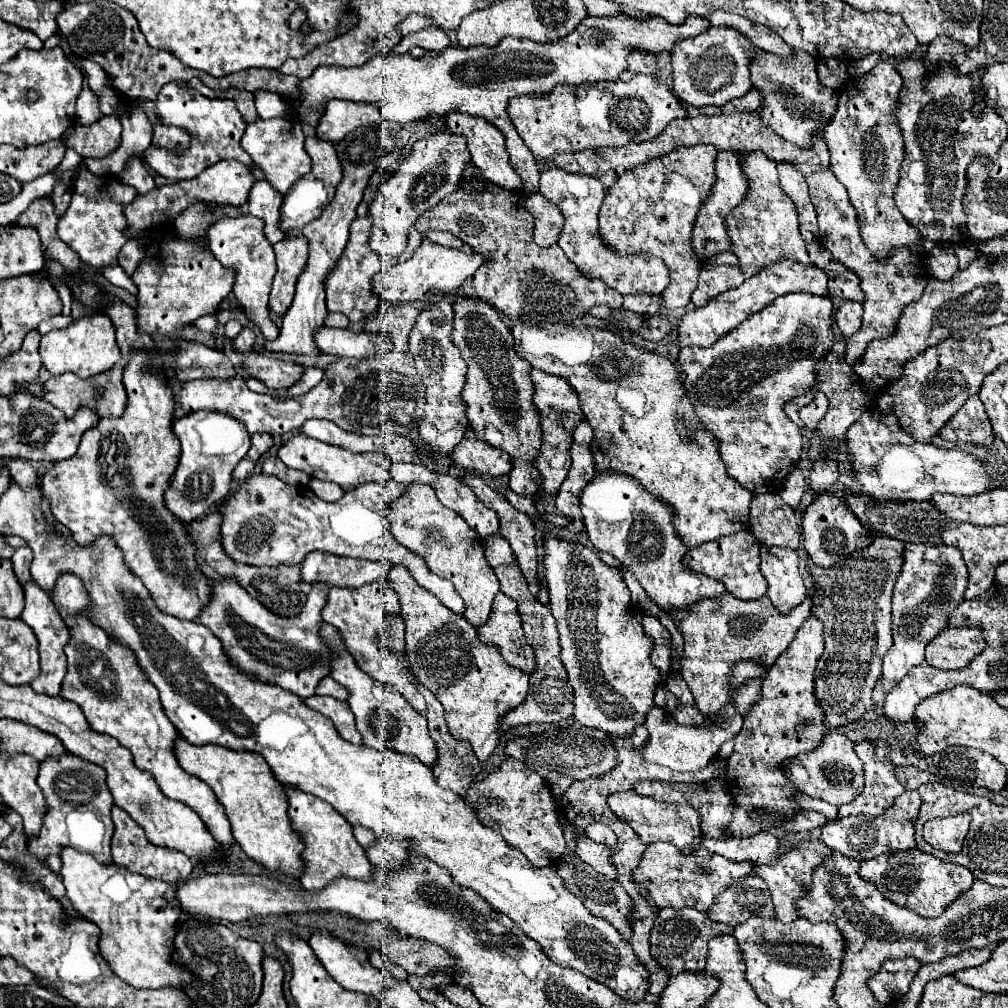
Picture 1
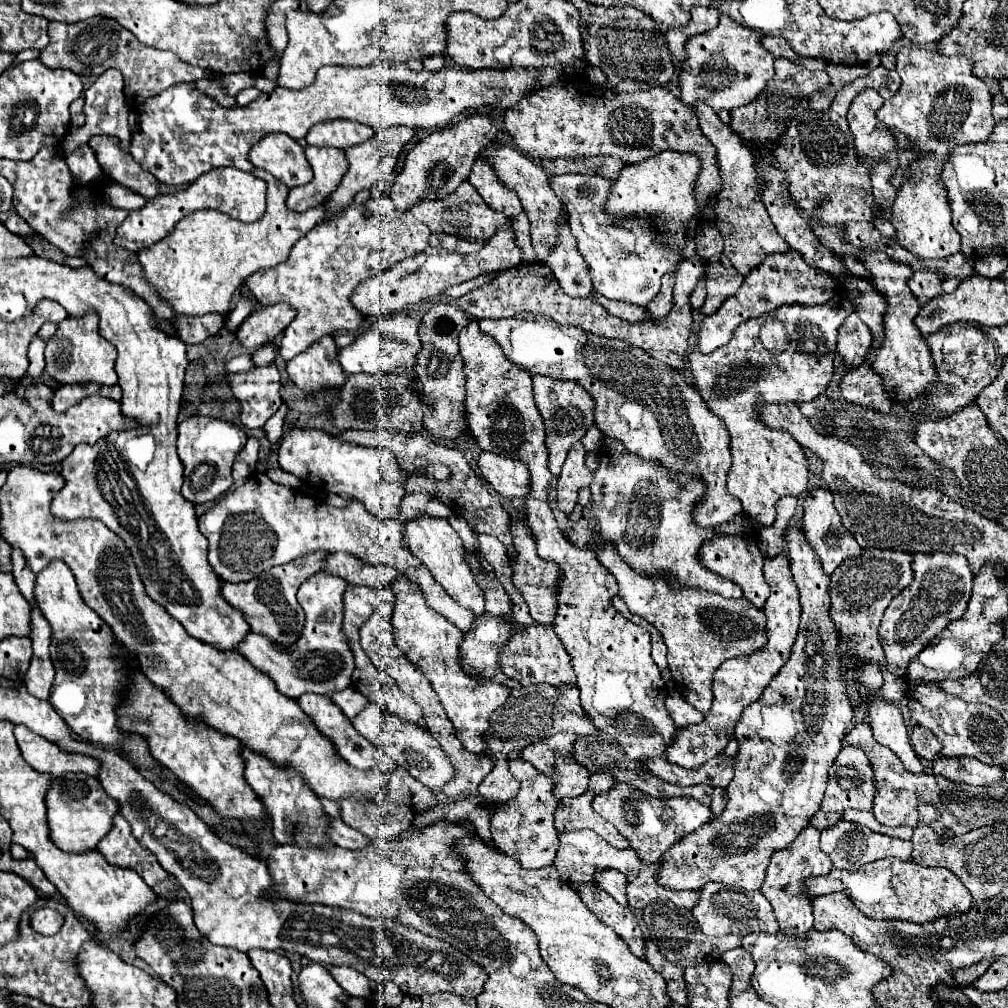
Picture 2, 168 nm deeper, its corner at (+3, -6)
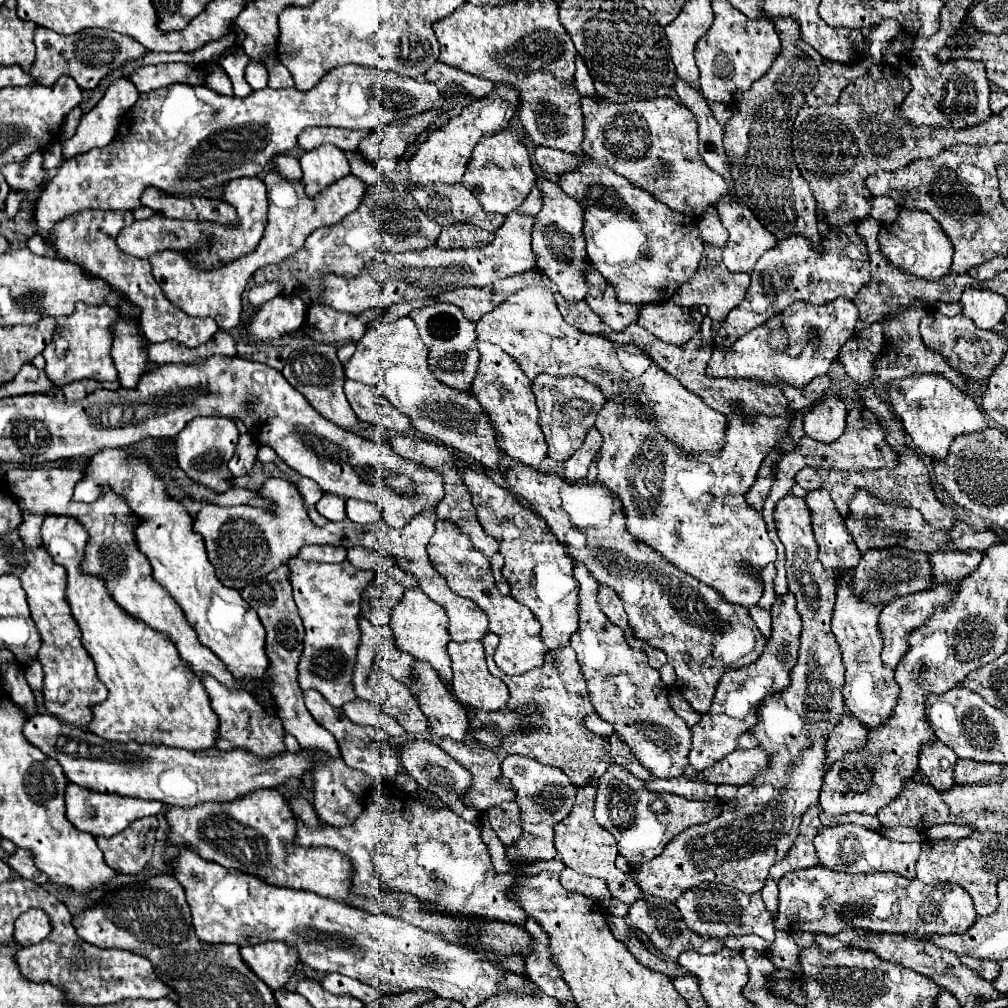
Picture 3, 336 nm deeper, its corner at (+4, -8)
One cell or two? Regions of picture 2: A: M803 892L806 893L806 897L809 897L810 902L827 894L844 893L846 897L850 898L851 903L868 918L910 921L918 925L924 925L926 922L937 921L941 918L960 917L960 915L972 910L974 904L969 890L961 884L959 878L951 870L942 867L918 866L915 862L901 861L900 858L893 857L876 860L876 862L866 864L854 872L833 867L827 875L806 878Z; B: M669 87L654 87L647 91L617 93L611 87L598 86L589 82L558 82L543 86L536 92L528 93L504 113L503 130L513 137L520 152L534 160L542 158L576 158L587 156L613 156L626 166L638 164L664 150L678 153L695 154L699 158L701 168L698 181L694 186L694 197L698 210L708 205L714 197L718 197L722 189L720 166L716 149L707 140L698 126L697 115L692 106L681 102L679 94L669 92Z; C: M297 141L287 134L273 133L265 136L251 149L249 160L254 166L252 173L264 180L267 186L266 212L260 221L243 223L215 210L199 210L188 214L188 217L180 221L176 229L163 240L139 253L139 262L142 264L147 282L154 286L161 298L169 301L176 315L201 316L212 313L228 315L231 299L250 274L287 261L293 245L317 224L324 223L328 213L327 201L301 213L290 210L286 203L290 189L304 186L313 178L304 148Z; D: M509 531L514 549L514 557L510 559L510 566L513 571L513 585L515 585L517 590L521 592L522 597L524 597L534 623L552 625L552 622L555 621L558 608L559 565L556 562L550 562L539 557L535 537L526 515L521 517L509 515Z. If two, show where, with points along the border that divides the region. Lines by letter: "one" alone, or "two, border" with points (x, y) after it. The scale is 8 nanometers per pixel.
A: one
B: one
C: two, border (254, 167), (256, 166), (268, 171), (290, 188)
D: one

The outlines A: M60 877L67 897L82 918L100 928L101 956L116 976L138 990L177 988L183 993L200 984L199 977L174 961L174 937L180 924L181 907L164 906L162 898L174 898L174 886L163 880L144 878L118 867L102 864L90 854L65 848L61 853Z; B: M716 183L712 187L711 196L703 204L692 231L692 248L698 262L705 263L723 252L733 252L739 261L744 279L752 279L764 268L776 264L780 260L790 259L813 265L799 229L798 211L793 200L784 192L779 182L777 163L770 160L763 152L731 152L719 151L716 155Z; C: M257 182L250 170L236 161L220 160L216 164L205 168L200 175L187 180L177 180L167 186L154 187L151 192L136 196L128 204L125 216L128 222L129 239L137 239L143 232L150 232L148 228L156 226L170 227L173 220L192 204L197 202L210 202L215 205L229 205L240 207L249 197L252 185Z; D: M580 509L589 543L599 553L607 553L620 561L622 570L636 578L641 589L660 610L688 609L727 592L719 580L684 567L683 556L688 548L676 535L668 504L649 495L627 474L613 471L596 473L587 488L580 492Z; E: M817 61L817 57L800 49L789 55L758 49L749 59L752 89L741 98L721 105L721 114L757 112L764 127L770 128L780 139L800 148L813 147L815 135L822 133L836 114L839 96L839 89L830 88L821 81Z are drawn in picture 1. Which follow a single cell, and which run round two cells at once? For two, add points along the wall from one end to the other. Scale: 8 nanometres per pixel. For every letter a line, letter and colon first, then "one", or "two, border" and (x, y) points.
A: one
B: two, border (741, 153), (742, 169), (749, 181), (749, 186), (747, 195), (725, 216), (731, 250)
C: one
D: one
E: two, border (752, 89), (754, 88), (760, 97), (757, 111)

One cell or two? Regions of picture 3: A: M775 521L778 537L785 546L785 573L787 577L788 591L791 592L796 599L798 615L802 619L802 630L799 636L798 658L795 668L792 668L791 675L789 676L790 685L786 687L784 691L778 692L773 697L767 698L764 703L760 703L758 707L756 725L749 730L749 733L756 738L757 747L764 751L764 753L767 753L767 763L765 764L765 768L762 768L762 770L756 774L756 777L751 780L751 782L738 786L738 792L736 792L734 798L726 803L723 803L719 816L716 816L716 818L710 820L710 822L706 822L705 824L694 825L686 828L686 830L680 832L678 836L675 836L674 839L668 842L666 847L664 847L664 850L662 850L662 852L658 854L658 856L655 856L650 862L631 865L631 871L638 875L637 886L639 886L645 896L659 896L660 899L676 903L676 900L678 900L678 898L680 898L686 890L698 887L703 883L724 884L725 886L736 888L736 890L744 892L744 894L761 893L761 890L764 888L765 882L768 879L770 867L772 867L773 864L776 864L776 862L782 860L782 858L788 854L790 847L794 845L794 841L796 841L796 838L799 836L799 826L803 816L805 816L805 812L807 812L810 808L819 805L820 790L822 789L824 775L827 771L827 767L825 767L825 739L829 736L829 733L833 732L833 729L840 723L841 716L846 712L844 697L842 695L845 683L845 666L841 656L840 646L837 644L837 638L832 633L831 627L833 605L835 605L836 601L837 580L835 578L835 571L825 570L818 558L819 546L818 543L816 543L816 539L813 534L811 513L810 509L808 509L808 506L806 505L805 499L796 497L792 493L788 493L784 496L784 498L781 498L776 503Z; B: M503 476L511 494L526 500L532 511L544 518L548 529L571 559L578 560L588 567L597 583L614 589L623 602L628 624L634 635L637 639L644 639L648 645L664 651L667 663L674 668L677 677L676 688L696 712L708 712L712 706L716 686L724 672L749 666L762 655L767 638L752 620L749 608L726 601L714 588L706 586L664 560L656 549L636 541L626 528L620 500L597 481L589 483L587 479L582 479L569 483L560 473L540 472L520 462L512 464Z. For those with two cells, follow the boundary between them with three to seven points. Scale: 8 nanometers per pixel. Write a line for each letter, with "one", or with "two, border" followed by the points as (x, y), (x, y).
A: one
B: one

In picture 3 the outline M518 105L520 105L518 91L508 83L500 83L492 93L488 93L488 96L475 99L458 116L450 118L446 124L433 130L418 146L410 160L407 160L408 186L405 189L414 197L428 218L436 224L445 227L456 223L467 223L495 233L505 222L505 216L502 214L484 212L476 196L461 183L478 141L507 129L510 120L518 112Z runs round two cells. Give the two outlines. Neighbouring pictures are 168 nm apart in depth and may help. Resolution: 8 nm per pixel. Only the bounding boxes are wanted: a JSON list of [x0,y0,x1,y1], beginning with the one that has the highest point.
[[405,83,520,193],[409,182,505,233]]

